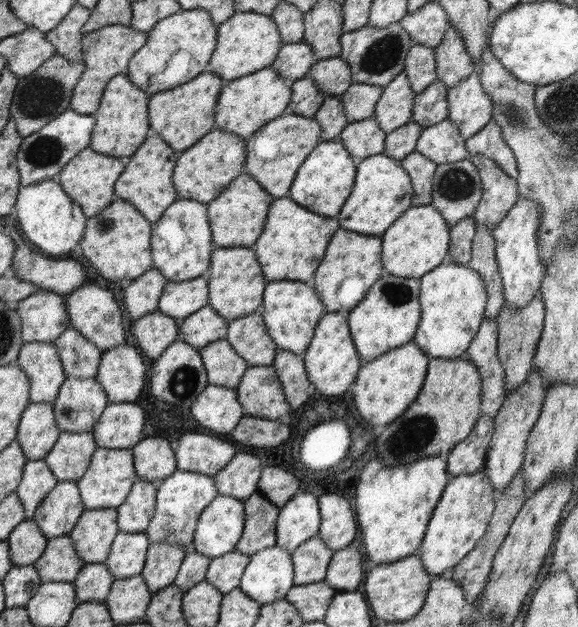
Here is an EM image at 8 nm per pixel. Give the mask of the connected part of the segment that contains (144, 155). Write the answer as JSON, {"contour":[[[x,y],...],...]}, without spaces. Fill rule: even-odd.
{"contour":[[[161,136],[146,138],[142,146],[131,156],[122,174],[114,185],[116,198],[121,198],[134,205],[148,222],[157,221],[164,211],[176,201],[177,194],[173,185],[173,170],[180,152],[170,149]]]}

